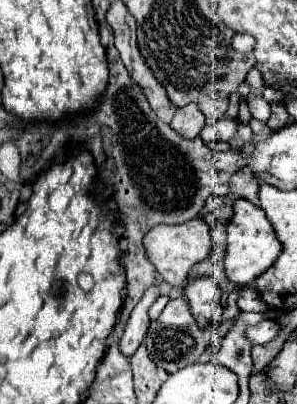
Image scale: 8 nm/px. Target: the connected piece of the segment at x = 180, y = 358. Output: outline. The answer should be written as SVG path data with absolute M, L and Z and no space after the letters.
M173 298L165 306L165 310L159 314L159 318L151 320L145 342L147 342L147 352L149 352L151 360L157 366L161 366L163 370L167 370L169 374L173 374L173 372L197 362L197 358L205 352L205 348L211 342L211 332L199 328L185 298Z

